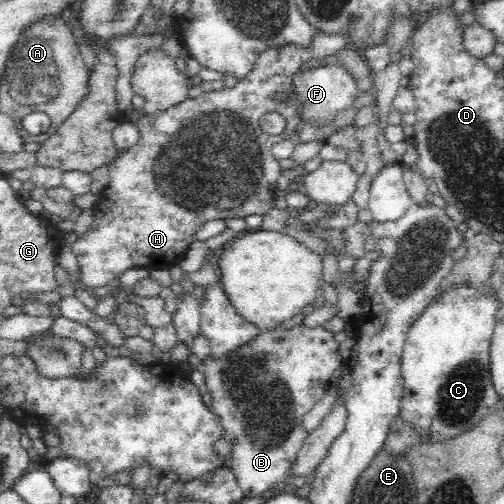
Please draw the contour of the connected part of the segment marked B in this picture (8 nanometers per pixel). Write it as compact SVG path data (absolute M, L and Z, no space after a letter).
M296 325L290 329L275 327L262 330L258 336L224 354L222 358L208 354L204 360L196 363L205 378L206 392L212 402L211 409L218 415L224 439L231 448L230 467L245 497L266 496L270 487L291 478L292 465L309 437L309 432L302 426L303 416L324 396L334 370L344 364L334 335L322 326L308 328Z

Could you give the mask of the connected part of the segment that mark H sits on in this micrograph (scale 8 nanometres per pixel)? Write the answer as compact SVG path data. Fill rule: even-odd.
M312 28L312 40L310 40L310 46L300 46L299 44L284 44L282 46L270 46L266 48L264 52L261 52L258 56L258 60L254 62L252 70L240 78L233 87L224 86L222 89L212 89L210 91L203 91L200 96L195 98L188 97L176 106L167 108L165 111L159 112L156 116L142 116L136 127L140 132L140 140L138 144L121 151L117 154L117 157L109 163L110 168L110 183L104 192L102 192L93 206L95 214L93 223L90 225L89 230L84 234L78 236L76 241L68 243L71 251L76 255L78 259L78 265L80 265L80 284L89 291L110 284L125 273L128 269L135 267L145 267L149 270L160 270L160 269L171 269L173 266L179 264L179 261L185 256L188 245L194 242L194 232L196 228L200 228L204 222L214 219L232 218L236 216L243 219L249 214L268 214L271 208L275 207L274 201L278 197L277 185L278 179L282 173L282 169L279 166L279 162L271 154L271 149L276 142L283 139L289 139L290 136L295 132L298 125L301 124L298 110L299 108L293 105L291 100L279 100L278 95L282 93L290 93L290 78L301 70L301 66L309 60L323 59L325 56L330 56L339 50L345 49L346 47L351 48L351 36L347 30L340 30L340 32L320 32L315 28ZM267 112L277 112L286 120L285 130L278 135L268 135L260 129L260 118Z

